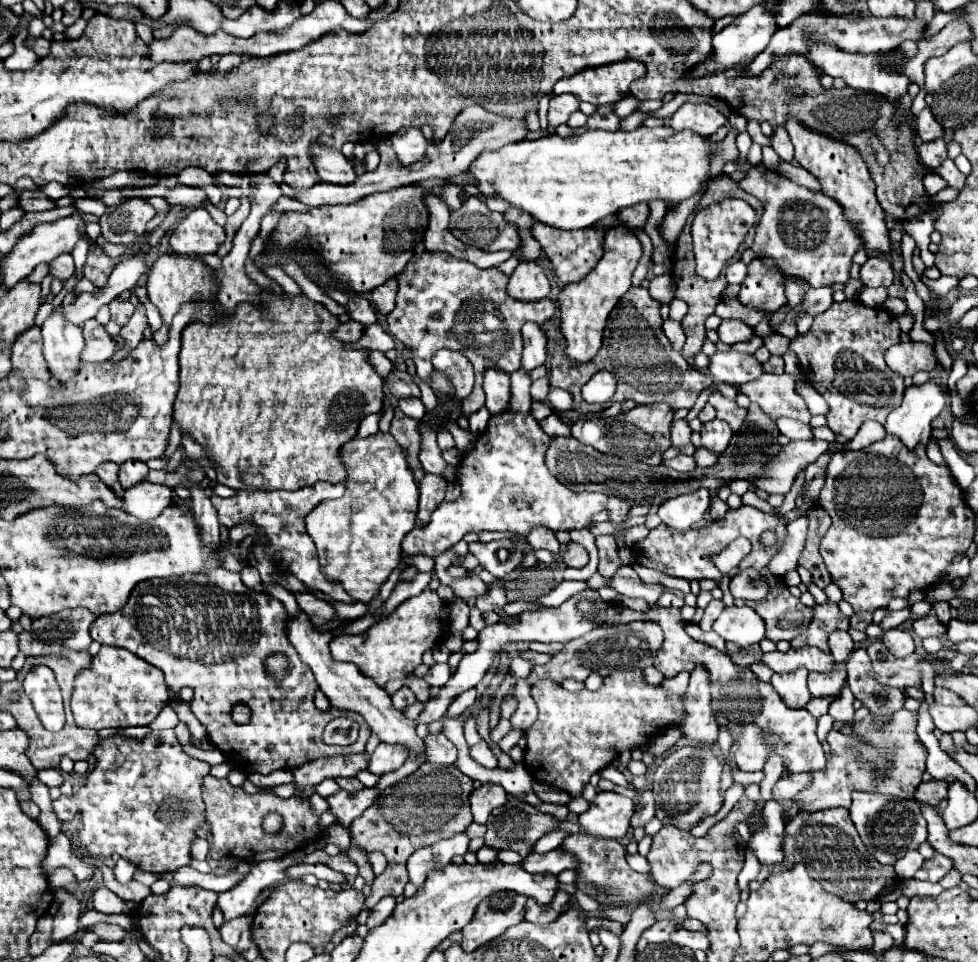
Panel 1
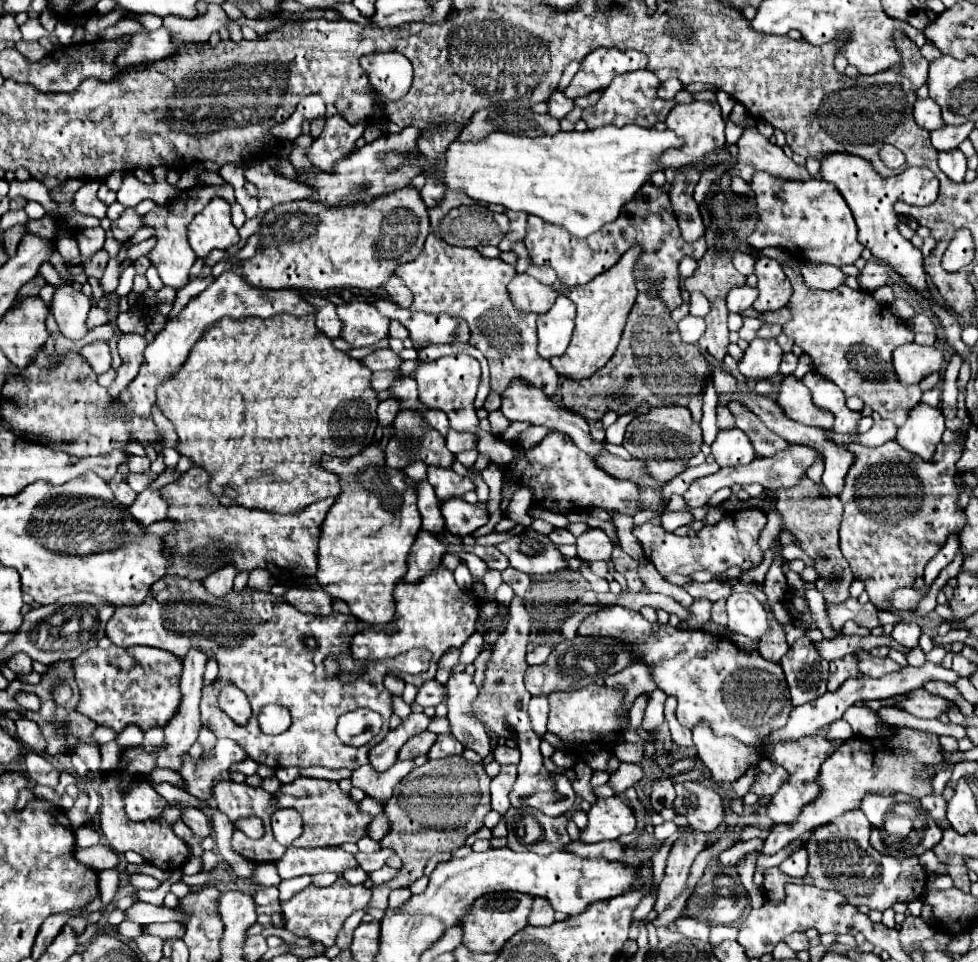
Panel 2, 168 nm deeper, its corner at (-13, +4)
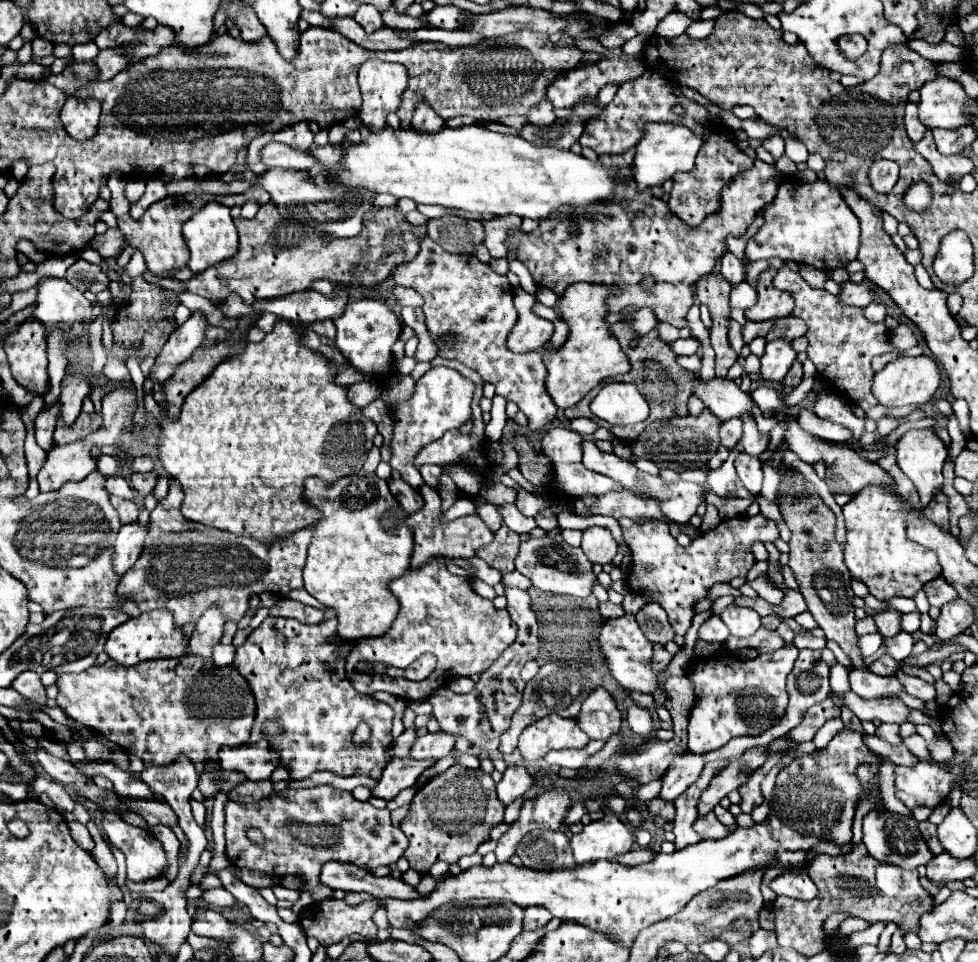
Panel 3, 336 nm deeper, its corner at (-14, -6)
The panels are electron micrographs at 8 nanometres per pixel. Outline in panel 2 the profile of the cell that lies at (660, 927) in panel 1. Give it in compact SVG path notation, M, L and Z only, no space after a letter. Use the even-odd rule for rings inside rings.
M677 918L677 928L685 938L699 938L701 942L709 942L709 926L695 922L695 918Z

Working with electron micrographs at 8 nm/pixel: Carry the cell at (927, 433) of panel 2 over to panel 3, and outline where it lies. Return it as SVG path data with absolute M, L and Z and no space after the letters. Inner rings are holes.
M922 428L922 430L908 430L896 444L894 444L894 450L896 450L896 458L898 458L898 466L900 470L914 482L914 486L918 488L918 494L920 494L920 502L922 502L922 508L932 500L932 496L942 490L942 466L944 466L944 460L948 456L948 450L944 446L944 442L936 436L936 432L932 428Z

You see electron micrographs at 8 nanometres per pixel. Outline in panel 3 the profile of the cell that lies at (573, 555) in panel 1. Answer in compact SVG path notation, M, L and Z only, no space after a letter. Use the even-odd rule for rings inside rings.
M586 528L582 532L582 550L592 560L592 564L610 564L616 556L618 544L614 542L612 534L606 528Z

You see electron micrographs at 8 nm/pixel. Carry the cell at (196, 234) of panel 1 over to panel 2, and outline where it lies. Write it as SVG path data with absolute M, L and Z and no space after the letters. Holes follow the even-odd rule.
M213 198L187 226L189 244L197 258L209 256L211 250L227 250L239 242L239 232L231 224L231 206L223 198Z

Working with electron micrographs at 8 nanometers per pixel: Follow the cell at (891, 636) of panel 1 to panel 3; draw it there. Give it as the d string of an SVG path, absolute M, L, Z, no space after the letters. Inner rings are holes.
M898 632L896 636L886 638L884 644L886 644L886 652L888 652L894 660L902 662L906 656L910 656L910 652L912 652L912 644L914 644L914 638L912 638L908 632Z

